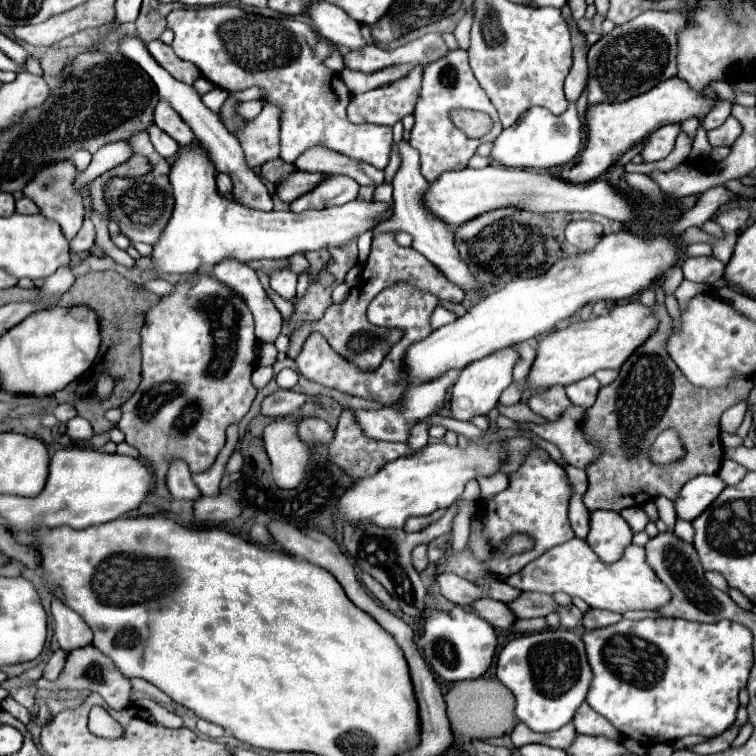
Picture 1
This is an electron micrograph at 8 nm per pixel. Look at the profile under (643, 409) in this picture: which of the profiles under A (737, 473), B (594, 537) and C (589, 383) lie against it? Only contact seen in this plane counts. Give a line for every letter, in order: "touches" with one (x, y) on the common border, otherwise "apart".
A: touches (720, 466)
B: touches (606, 509)
C: touches (596, 399)

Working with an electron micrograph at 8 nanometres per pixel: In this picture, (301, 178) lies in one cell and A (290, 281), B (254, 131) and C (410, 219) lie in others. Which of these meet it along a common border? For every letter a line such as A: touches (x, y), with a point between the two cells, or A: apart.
A: apart
B: apart
C: apart

